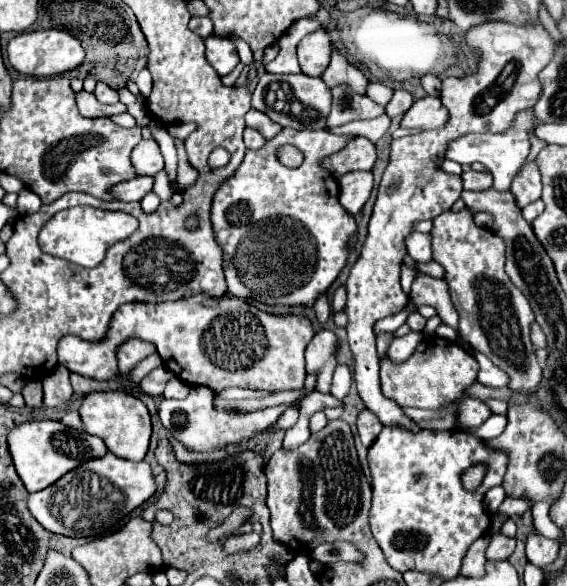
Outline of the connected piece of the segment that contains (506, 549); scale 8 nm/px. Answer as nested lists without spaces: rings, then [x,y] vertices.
[[[493,533],[491,543],[487,547],[487,559],[489,561],[503,561],[509,559],[515,549],[515,539],[505,537],[503,533]]]

